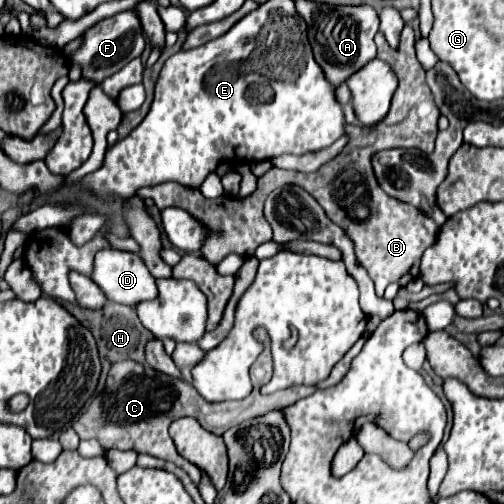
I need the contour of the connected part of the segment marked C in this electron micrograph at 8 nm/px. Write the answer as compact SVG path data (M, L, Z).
M124 360L124 362L112 366L112 370L108 374L106 390L100 396L92 398L88 412L84 412L78 418L78 422L72 424L72 428L76 430L80 440L98 438L100 444L108 450L110 448L134 450L138 454L150 454L154 458L174 462L198 486L200 480L202 480L202 472L190 462L180 462L180 454L178 454L178 450L176 450L176 446L174 446L174 442L168 434L168 426L174 420L184 418L184 416L192 416L200 424L212 424L214 434L222 434L228 428L248 420L252 416L260 416L262 412L278 410L278 408L284 408L288 404L294 404L296 400L306 398L306 396L314 394L316 390L318 390L316 386L292 386L292 388L280 390L272 396L262 396L260 392L252 392L252 396L248 396L246 400L210 404L188 382L176 380L172 376L164 376L164 374L156 372L154 368L150 368L150 366L136 364L132 360L128 360L128 362Z

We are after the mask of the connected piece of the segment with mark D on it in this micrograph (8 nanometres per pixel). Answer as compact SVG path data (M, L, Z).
M104 250L96 254L96 272L92 274L92 280L102 288L108 300L124 304L124 306L136 306L144 300L156 300L158 298L158 286L156 278L150 276L150 270L146 268L144 260L138 254L122 252L122 250Z

